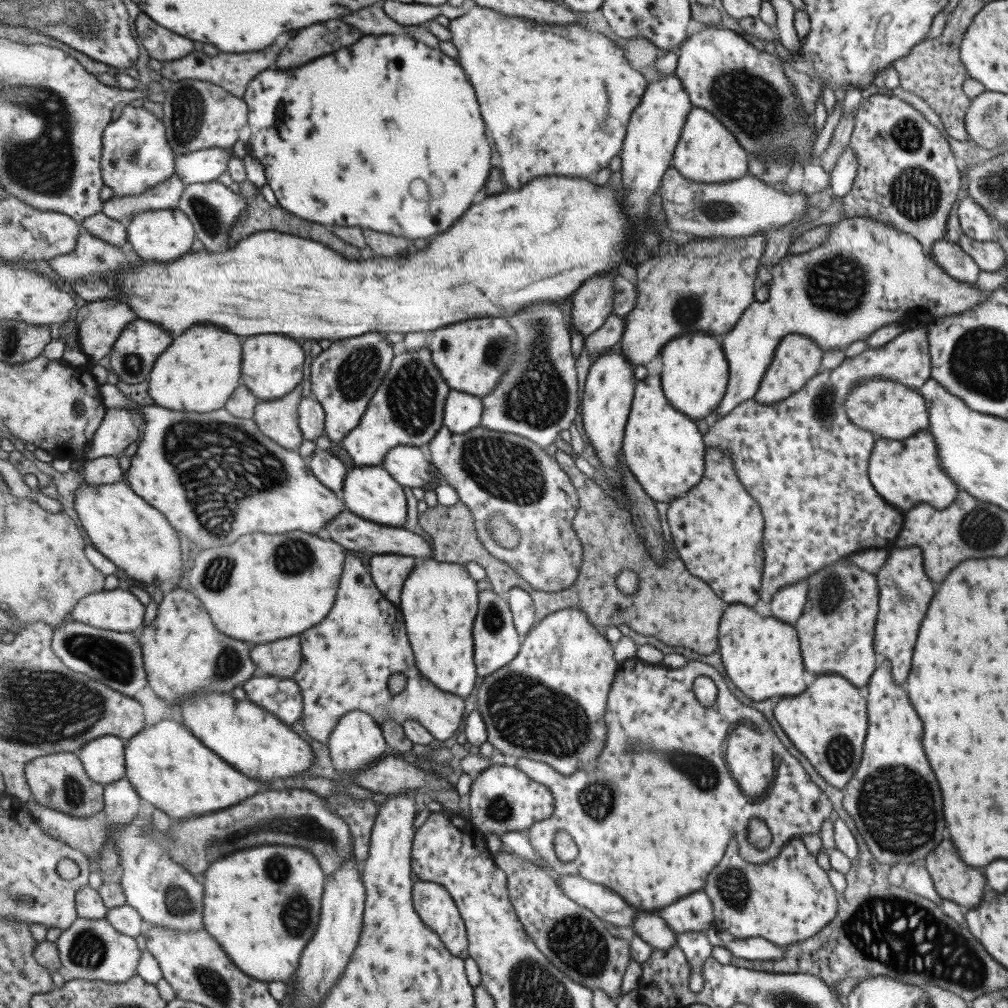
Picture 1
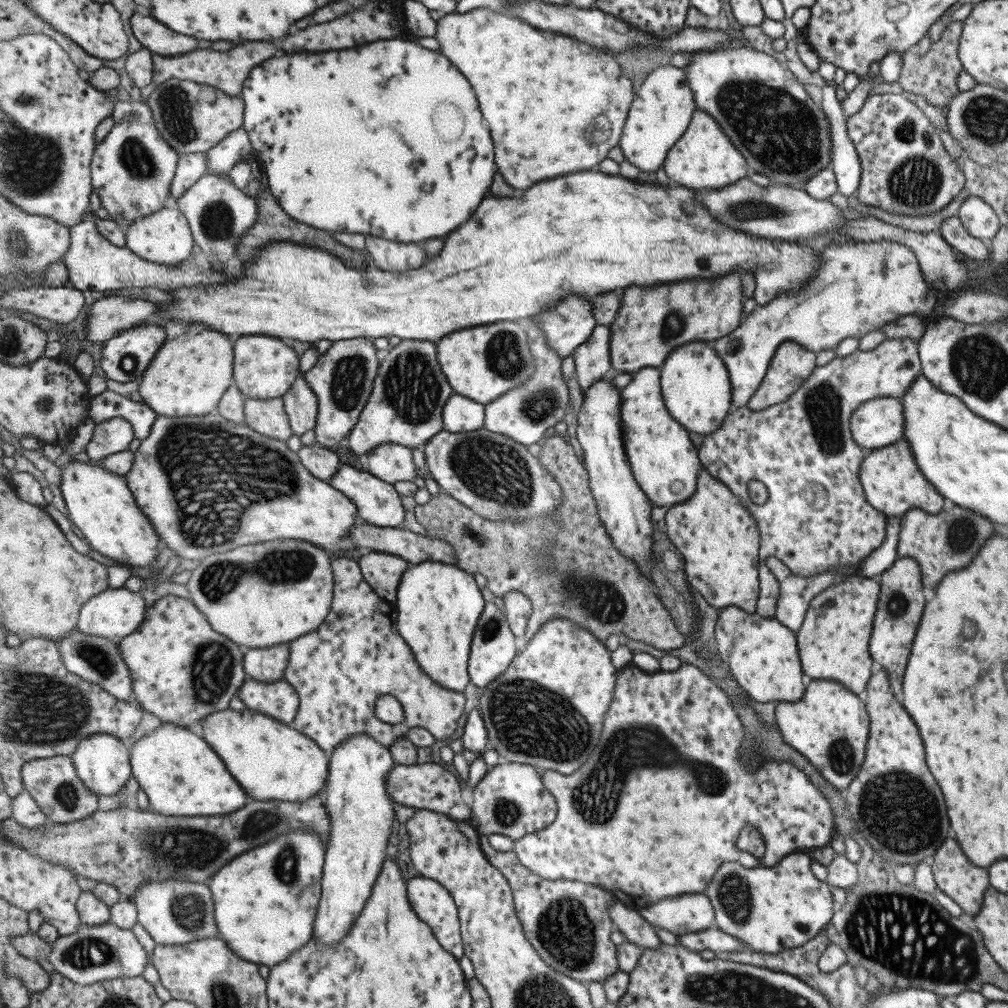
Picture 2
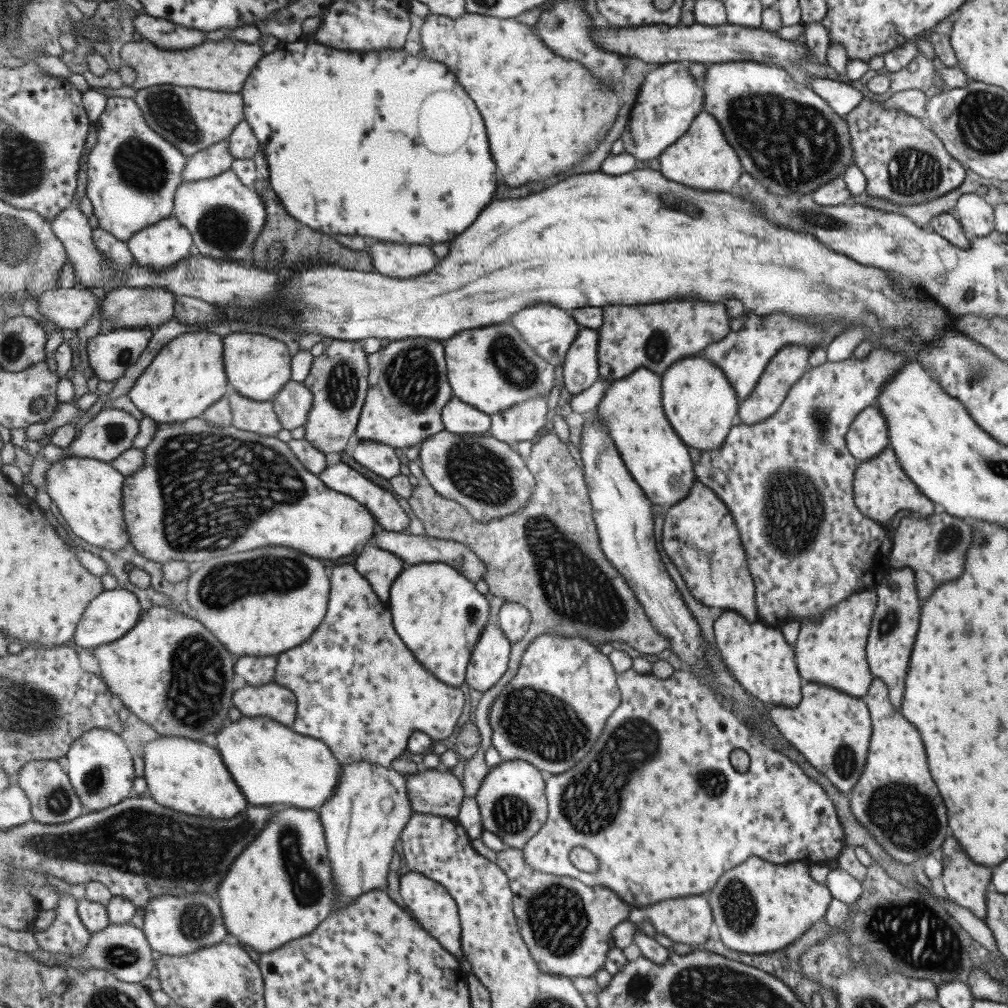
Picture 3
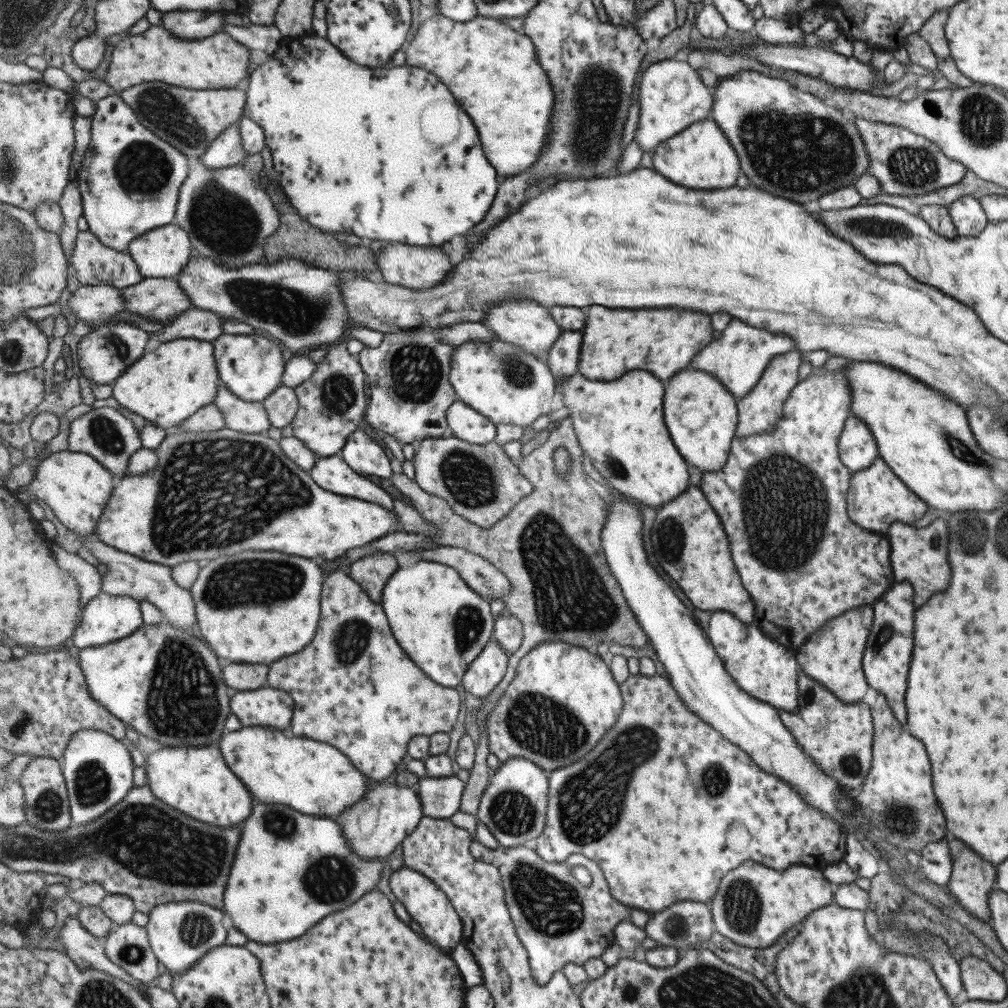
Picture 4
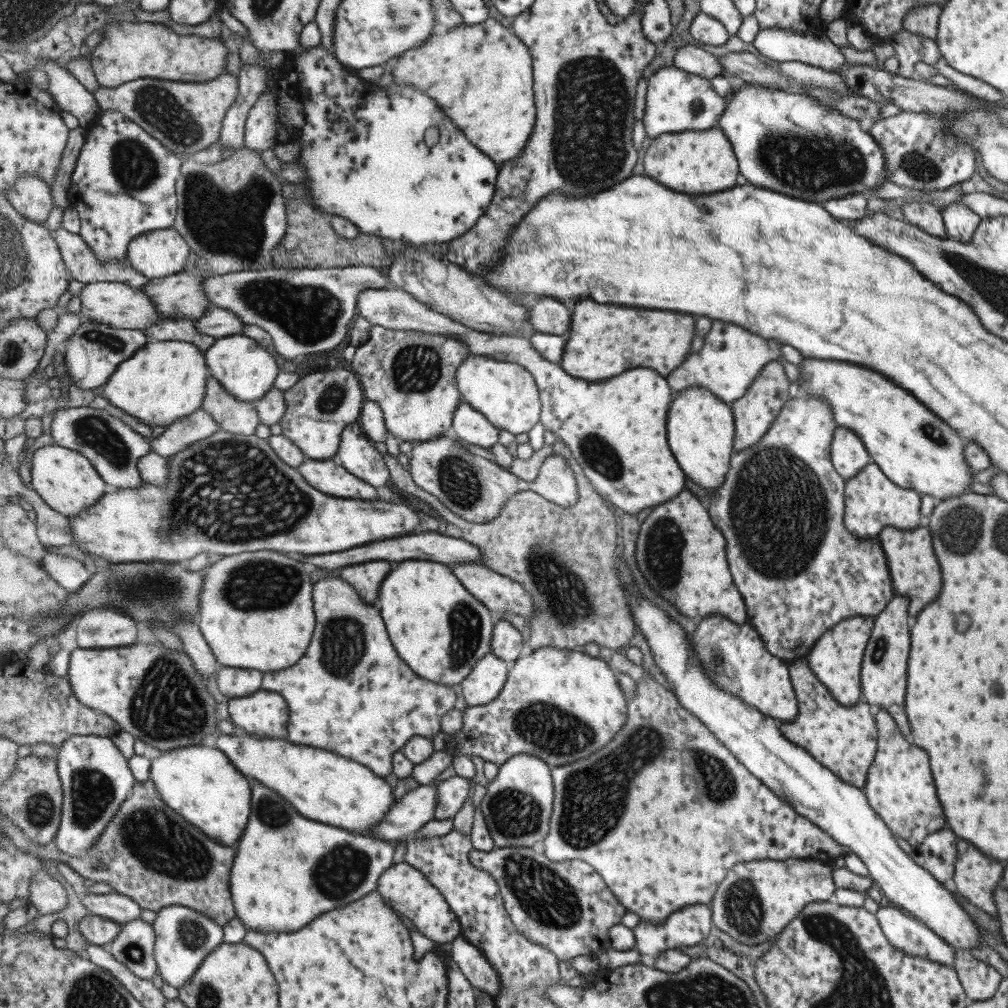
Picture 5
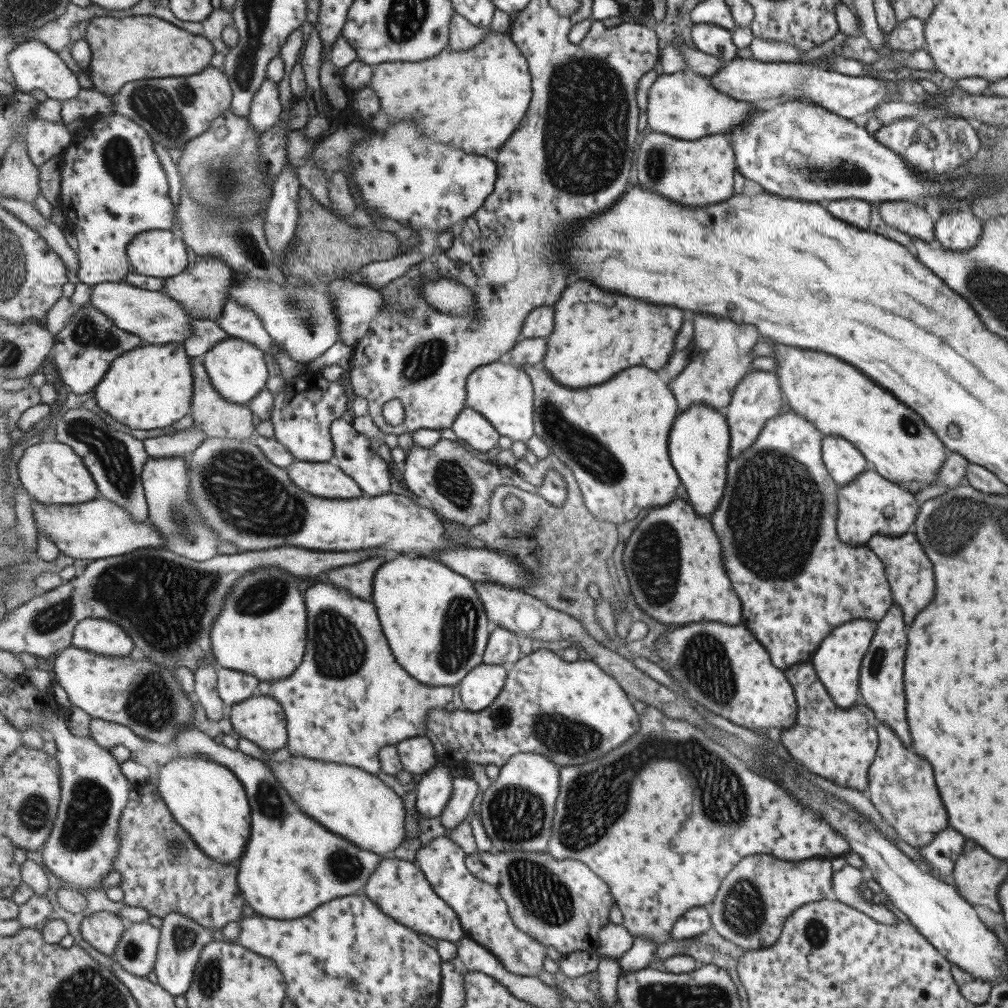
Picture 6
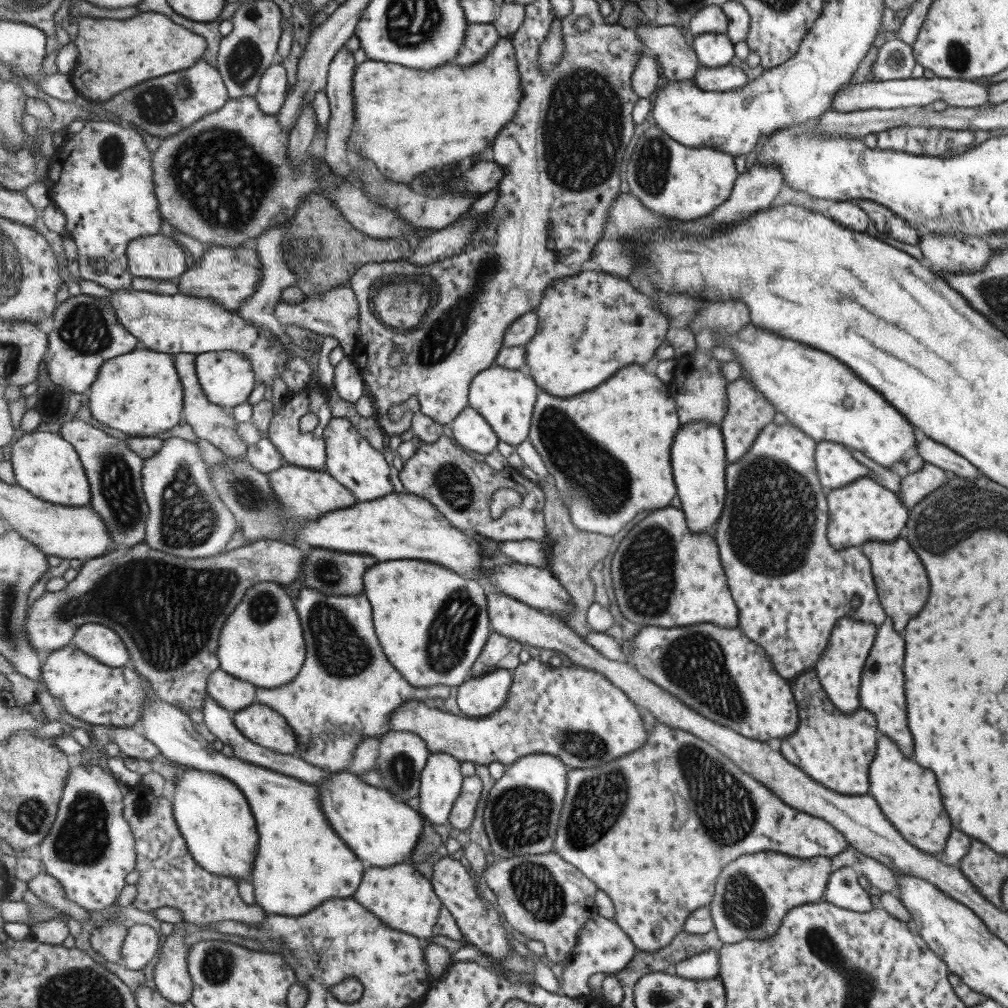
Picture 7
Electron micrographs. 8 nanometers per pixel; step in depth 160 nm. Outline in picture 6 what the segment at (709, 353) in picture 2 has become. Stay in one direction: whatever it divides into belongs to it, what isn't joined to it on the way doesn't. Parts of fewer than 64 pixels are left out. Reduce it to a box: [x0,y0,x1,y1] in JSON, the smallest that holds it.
[671,404,731,518]

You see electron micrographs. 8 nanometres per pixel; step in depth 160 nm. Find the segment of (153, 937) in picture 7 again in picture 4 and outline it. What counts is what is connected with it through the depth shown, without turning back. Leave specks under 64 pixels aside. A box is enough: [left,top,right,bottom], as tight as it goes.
[102,921,160,984]

